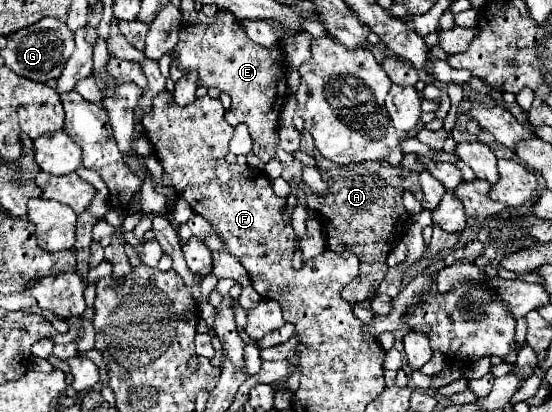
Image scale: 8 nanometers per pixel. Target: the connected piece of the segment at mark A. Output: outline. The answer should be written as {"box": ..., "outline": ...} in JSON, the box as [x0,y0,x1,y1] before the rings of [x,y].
{"box":[301,131,419,303],"outline":[[[301,131],[301,151],[305,151],[307,155],[315,157],[317,166],[320,169],[329,170],[331,177],[335,179],[329,185],[327,195],[321,199],[317,195],[311,193],[311,197],[307,197],[309,207],[313,207],[313,211],[319,213],[323,229],[325,229],[325,237],[327,237],[327,249],[331,251],[351,251],[359,257],[359,277],[355,281],[351,281],[349,285],[343,287],[341,297],[349,303],[363,303],[363,301],[371,301],[377,295],[379,283],[385,277],[387,271],[387,255],[391,251],[391,247],[395,245],[395,241],[399,239],[399,227],[407,225],[407,211],[403,207],[401,195],[403,191],[419,191],[419,173],[413,173],[409,169],[405,169],[403,165],[395,165],[395,167],[387,167],[387,163],[349,163],[347,167],[339,167],[335,163],[325,159],[319,154],[311,133],[309,131]]]}

